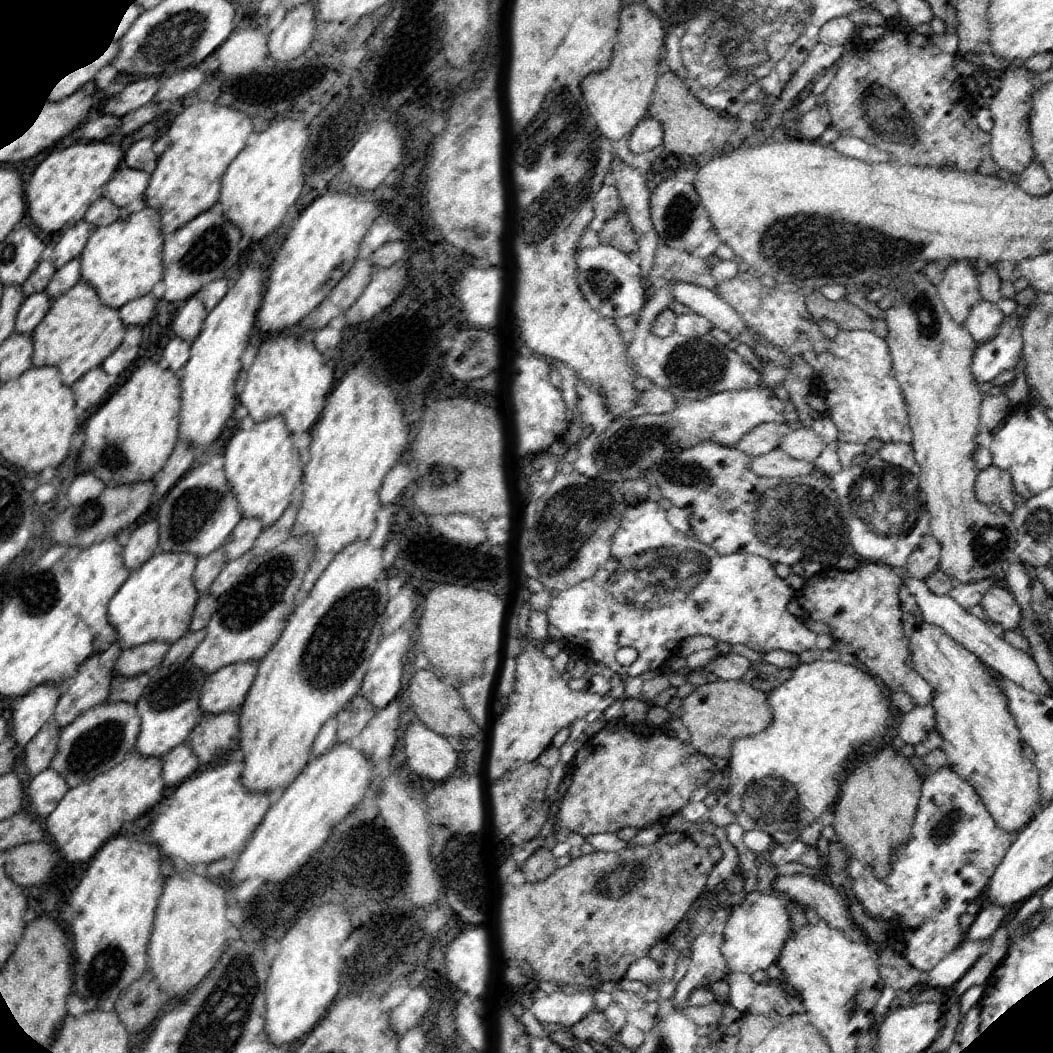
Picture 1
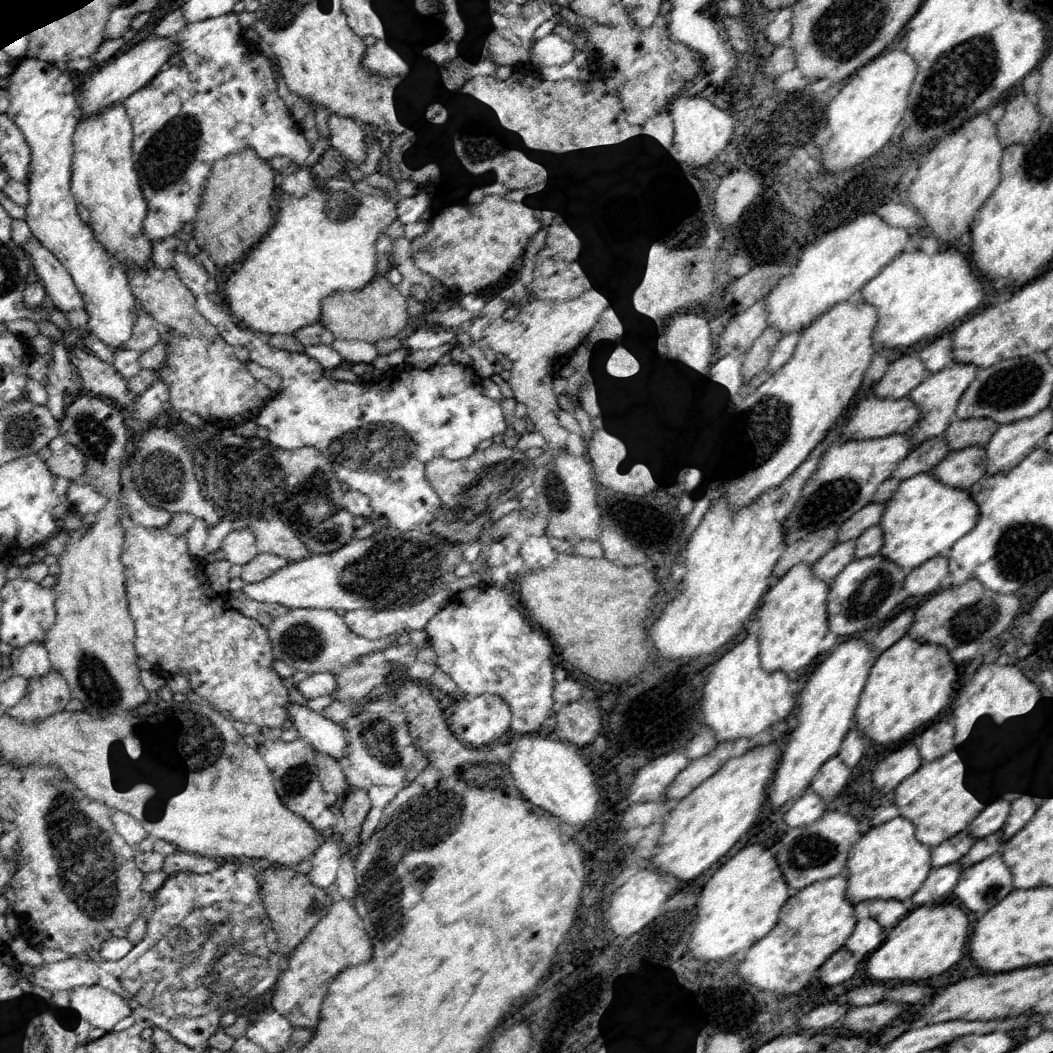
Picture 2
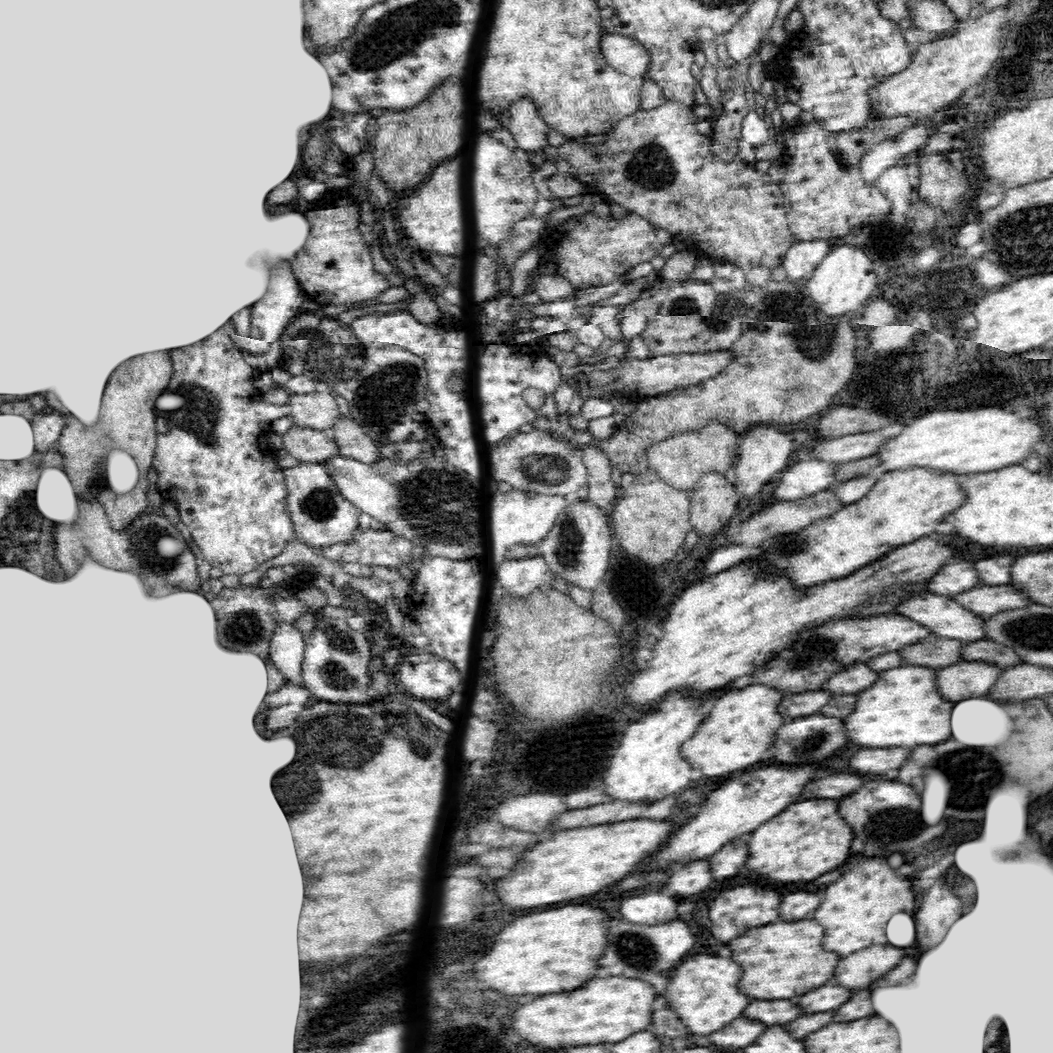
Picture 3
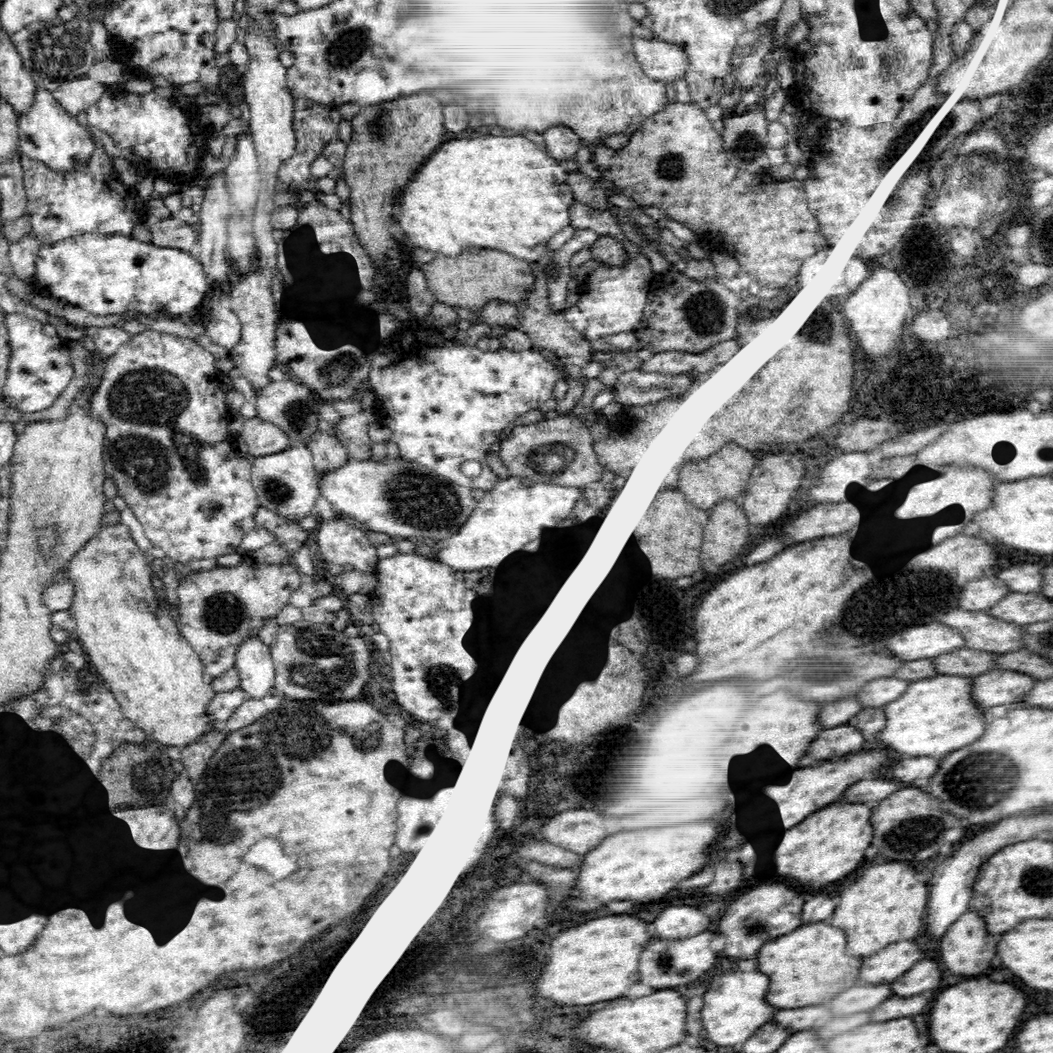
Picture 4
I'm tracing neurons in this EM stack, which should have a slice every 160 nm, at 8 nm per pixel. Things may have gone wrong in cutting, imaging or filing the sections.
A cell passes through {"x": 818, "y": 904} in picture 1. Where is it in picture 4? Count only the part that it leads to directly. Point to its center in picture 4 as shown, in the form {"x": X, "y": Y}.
{"x": 562, "y": 144}

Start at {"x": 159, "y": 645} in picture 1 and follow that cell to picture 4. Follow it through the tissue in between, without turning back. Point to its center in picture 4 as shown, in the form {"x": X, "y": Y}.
{"x": 996, "y": 689}

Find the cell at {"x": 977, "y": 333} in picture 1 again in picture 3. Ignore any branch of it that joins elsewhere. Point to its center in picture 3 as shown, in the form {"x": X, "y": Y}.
{"x": 45, "y": 431}

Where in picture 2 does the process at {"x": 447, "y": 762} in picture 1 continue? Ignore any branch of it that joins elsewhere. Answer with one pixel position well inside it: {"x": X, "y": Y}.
{"x": 689, "y": 343}

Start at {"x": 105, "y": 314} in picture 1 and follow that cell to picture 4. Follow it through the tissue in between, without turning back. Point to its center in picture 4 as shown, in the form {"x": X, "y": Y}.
{"x": 811, "y": 966}

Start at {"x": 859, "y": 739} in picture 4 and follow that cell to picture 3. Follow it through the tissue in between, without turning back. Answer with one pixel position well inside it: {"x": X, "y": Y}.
{"x": 809, "y": 741}

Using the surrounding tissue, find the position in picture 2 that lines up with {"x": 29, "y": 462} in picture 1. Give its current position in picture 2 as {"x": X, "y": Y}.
{"x": 1006, "y": 689}

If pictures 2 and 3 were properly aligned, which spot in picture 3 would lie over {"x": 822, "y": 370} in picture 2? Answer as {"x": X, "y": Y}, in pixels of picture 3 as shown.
{"x": 865, "y": 531}

